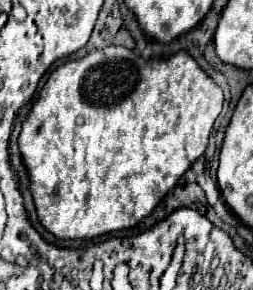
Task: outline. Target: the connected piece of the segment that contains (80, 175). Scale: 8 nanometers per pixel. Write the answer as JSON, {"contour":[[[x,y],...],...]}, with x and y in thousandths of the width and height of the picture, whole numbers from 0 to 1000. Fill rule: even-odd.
{"contour":[[[415,162],[415,169],[383,169],[352,190],[336,190],[328,203],[296,203],[296,210],[265,210],[265,217],[233,224],[194,259],[178,300],[154,321],[154,341],[130,355],[123,390],[107,397],[83,466],[75,466],[75,514],[83,514],[91,555],[107,569],[115,610],[123,610],[123,666],[130,666],[130,693],[138,693],[162,769],[209,810],[225,810],[241,824],[368,824],[368,817],[391,817],[391,810],[415,810],[439,797],[470,797],[470,790],[542,776],[700,638],[708,610],[810,528],[834,438],[842,438],[858,397],[874,390],[874,369],[881,369],[881,314],[779,224],[779,210],[739,176],[708,176],[708,183],[676,190],[668,203],[565,203],[565,197],[542,197],[542,183],[502,162]]]}

